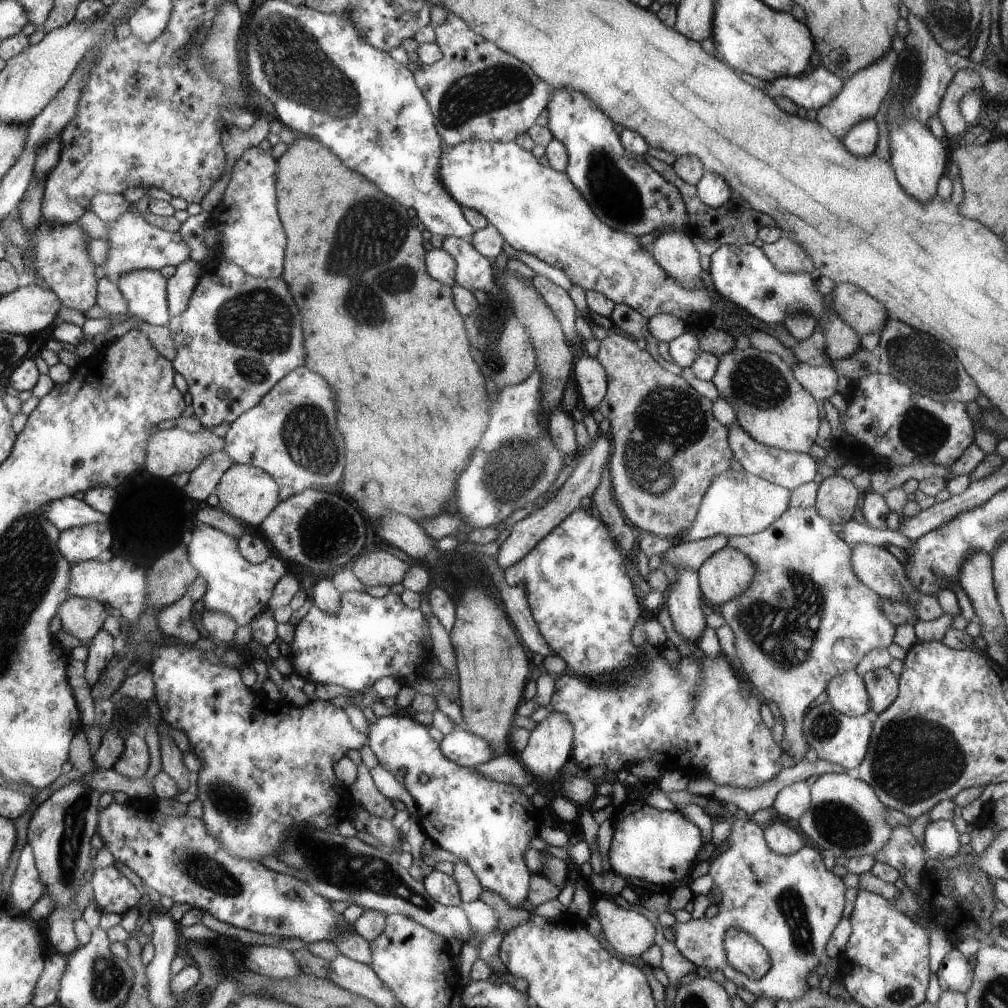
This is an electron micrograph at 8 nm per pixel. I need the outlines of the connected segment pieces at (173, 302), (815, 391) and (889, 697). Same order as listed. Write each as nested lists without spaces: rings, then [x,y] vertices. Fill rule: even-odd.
[[[188,259],[175,267],[174,275],[168,280],[168,303],[172,316],[178,316],[186,310],[202,274],[202,263],[196,260]]]
[[[804,362],[792,366],[798,384],[807,389],[818,400],[828,400],[838,393],[838,372],[832,366],[814,367]]]
[[[886,668],[868,671],[863,676],[870,704],[877,714],[885,711],[898,698],[898,678]]]

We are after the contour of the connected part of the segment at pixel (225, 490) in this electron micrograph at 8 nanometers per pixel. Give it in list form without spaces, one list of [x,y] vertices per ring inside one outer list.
[[[233,464],[220,478],[216,487],[220,507],[226,514],[257,529],[259,524],[278,506],[280,496],[278,490],[281,485],[274,480],[264,469],[250,465]]]

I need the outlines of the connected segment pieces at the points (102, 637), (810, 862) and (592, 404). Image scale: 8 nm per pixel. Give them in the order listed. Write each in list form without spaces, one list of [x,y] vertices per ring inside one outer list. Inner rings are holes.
[[[101,629],[90,640],[88,652],[89,657],[85,660],[86,672],[84,674],[88,684],[93,687],[100,680],[108,661],[114,656],[114,637]]]
[[[751,819],[734,820],[725,842],[728,848],[723,848],[722,843],[715,846],[709,865],[709,878],[722,896],[718,914],[686,923],[675,922],[671,926],[675,931],[673,943],[704,974],[720,971],[738,988],[758,998],[800,1000],[808,992],[806,976],[818,964],[826,942],[842,918],[846,904],[842,878],[826,870],[822,856],[812,844],[788,856],[774,852],[765,840],[764,827]],[[730,928],[742,928],[768,950],[773,967],[762,980],[736,972],[729,963],[725,936]]]
[[[582,356],[572,368],[572,381],[578,389],[581,404],[588,411],[599,407],[607,391],[608,378],[596,357]]]

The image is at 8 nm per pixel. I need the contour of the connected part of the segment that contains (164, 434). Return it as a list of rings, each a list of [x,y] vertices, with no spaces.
[[[172,427],[154,432],[154,436],[150,439],[149,448],[147,450],[147,459],[145,470],[157,477],[170,478],[174,474],[191,473],[200,467],[210,455],[220,452],[225,447],[226,441],[224,437],[218,438],[214,434],[202,434],[202,432],[210,432],[210,429],[202,429],[199,432],[186,432],[184,428]]]

